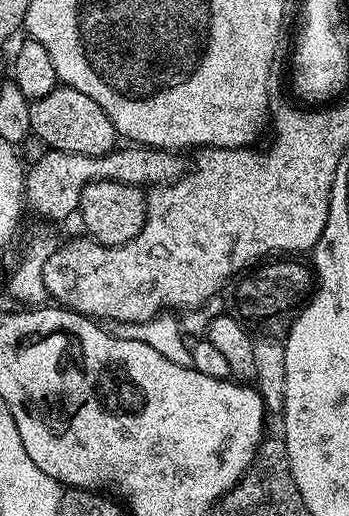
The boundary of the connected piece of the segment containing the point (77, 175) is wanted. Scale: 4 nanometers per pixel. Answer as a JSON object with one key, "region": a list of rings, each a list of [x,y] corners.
{"region":[[[120,145],[106,155],[83,155],[65,151],[45,150],[41,159],[27,168],[24,176],[24,197],[29,208],[32,207],[44,219],[64,219],[80,206],[80,194],[87,183],[96,183],[100,179],[118,181],[122,185],[143,188],[147,185],[168,185],[185,174],[183,154],[175,151],[163,151],[160,147],[142,147],[139,145]]]}

